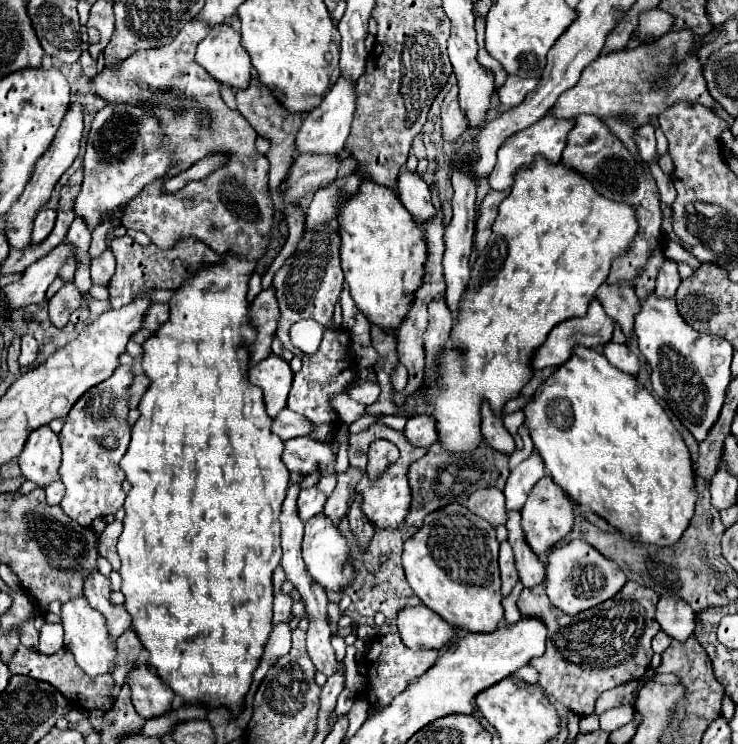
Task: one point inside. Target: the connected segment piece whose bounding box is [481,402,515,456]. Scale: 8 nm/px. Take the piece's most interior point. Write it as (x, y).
(494, 432)

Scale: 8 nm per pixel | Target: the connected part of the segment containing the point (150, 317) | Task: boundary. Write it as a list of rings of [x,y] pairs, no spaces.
[[[153,304],[149,308],[149,314],[145,314],[143,328],[157,330],[161,324],[165,324],[165,320],[169,320],[169,306],[167,304]]]

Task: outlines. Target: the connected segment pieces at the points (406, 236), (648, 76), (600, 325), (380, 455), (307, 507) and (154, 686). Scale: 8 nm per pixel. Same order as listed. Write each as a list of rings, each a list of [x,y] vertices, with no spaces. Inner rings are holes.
[[[405,170],[401,174],[397,192],[399,198],[393,190],[365,180],[361,194],[345,202],[345,210],[341,210],[341,266],[355,306],[371,324],[393,332],[407,318],[415,292],[421,288],[425,276],[427,246],[419,226],[437,214],[427,184],[415,172]]]
[[[689,30],[669,32],[649,44],[641,44],[635,50],[619,50],[607,56],[599,56],[585,70],[581,80],[567,92],[563,92],[557,104],[551,108],[551,114],[561,118],[575,118],[577,114],[593,114],[601,120],[617,118],[631,128],[649,124],[653,118],[677,104],[677,102],[697,102],[715,110],[715,100],[707,92],[705,78],[699,72],[699,60],[695,54],[689,54],[689,48],[695,44],[697,36]],[[677,60],[677,68],[673,62]],[[665,76],[665,84],[655,88],[655,84]]]
[[[593,300],[589,304],[589,310],[583,318],[573,318],[573,320],[565,320],[561,324],[557,324],[543,346],[539,346],[535,350],[535,356],[533,356],[533,370],[543,370],[547,366],[561,366],[563,362],[567,362],[567,358],[571,358],[573,354],[573,346],[585,346],[585,348],[595,348],[595,346],[601,346],[601,344],[607,344],[613,336],[613,320],[605,314],[603,306]]]
[[[377,440],[373,442],[373,446],[369,448],[369,478],[377,478],[377,474],[381,474],[381,470],[385,470],[393,460],[397,460],[399,450],[385,440]]]
[[[317,486],[301,488],[301,494],[299,494],[299,514],[301,514],[301,520],[307,522],[309,518],[321,514],[323,506],[325,506],[325,500],[327,500],[327,496]]]
[[[145,660],[133,662],[133,668],[127,674],[127,684],[131,688],[131,702],[139,716],[149,720],[169,712],[173,692],[165,684],[161,684],[157,674]]]

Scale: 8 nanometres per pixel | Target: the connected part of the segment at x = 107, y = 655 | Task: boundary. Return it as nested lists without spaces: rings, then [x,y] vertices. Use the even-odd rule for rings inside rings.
[[[83,596],[71,598],[69,602],[61,606],[61,626],[65,630],[65,648],[75,654],[75,660],[83,668],[85,674],[97,676],[97,674],[113,672],[117,648],[107,638],[105,618],[101,618],[101,614],[97,614],[97,610],[93,610],[89,602],[85,602]]]

